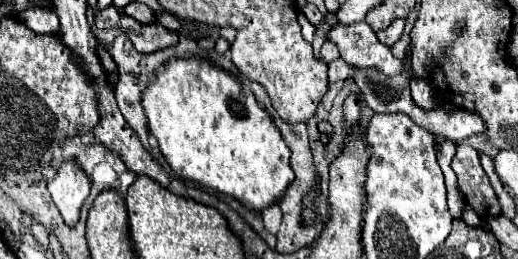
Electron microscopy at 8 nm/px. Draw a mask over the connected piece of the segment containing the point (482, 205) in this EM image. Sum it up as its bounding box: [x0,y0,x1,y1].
[450,144,500,220]

